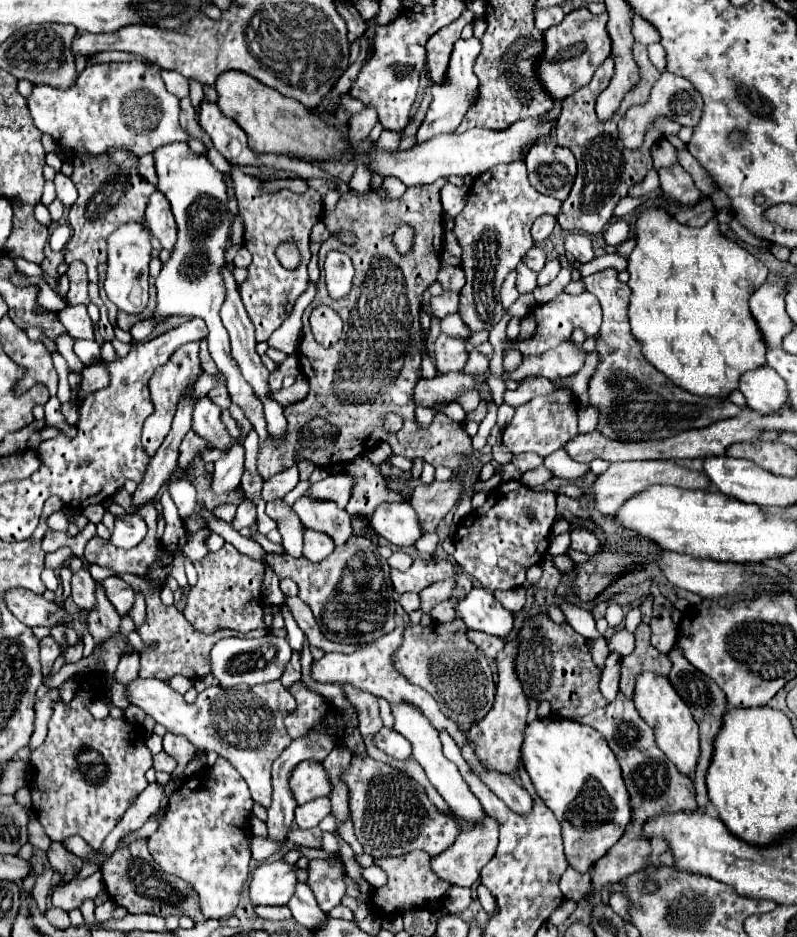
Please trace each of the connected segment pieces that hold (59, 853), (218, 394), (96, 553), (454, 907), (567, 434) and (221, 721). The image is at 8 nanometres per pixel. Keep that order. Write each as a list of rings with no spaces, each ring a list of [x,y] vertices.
[[[52,843],[48,849],[48,861],[52,865],[54,871],[58,871],[62,875],[62,883],[68,883],[76,877],[76,873],[80,871],[82,859],[72,855],[64,843]]]
[[[214,387],[210,393],[208,393],[208,399],[212,403],[216,403],[220,409],[228,409],[230,407],[230,395],[226,391],[226,387]]]
[[[122,487],[122,489],[118,489],[114,495],[112,495],[112,501],[114,503],[120,503],[124,509],[126,509],[126,513],[130,513],[130,515],[140,515],[142,519],[146,519],[146,525],[148,525],[148,535],[144,537],[144,541],[138,545],[138,547],[134,547],[134,549],[130,549],[130,551],[126,551],[126,549],[118,549],[118,547],[114,547],[110,541],[106,541],[106,539],[102,539],[102,537],[92,537],[88,543],[86,543],[86,551],[84,551],[84,557],[90,561],[90,563],[96,563],[96,565],[100,565],[100,567],[104,567],[104,569],[112,569],[114,573],[134,573],[134,575],[146,575],[148,573],[148,569],[168,551],[164,545],[162,545],[162,541],[156,537],[156,517],[158,517],[158,511],[156,511],[156,507],[154,507],[154,501],[150,501],[150,503],[144,503],[144,505],[140,505],[140,507],[136,507],[134,503],[132,503],[132,495]]]
[[[452,885],[452,887],[446,891],[446,897],[444,897],[444,907],[446,907],[450,913],[462,913],[462,911],[470,905],[470,901],[472,901],[470,889]]]
[[[556,385],[554,391],[548,395],[534,397],[526,405],[516,407],[514,419],[508,427],[504,427],[502,443],[514,453],[538,453],[540,457],[548,457],[556,449],[560,449],[566,441],[574,439],[578,435],[578,405],[574,401],[574,393],[566,385]]]
[[[136,679],[126,685],[126,689],[128,701],[142,707],[160,725],[164,725],[166,731],[186,737],[198,751],[214,751],[228,759],[248,783],[252,799],[262,807],[270,807],[272,763],[292,743],[284,727],[284,717],[296,707],[296,701],[280,681],[232,689],[214,685],[198,693],[194,703],[186,703],[180,693],[160,679]]]

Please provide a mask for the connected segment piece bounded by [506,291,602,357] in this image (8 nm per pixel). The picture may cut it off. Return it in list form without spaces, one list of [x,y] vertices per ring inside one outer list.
[[[584,291],[580,295],[568,295],[568,293],[558,293],[552,301],[540,303],[536,305],[536,309],[532,307],[530,313],[526,317],[522,317],[520,321],[520,335],[512,341],[508,341],[506,351],[508,349],[518,349],[522,353],[522,357],[536,357],[540,353],[546,353],[548,349],[558,346],[562,341],[570,339],[576,327],[581,328],[586,338],[595,336],[602,323],[602,309],[598,299]]]

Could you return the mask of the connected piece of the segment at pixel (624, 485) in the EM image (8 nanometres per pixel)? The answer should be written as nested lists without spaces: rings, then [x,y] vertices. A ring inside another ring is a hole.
[[[616,461],[612,463],[604,473],[596,475],[594,479],[594,507],[596,511],[600,511],[602,515],[614,515],[616,509],[634,493],[650,487],[650,485],[676,485],[676,487],[688,487],[688,489],[704,489],[710,485],[710,479],[706,479],[706,475],[696,473],[696,471],[688,471],[672,461]]]

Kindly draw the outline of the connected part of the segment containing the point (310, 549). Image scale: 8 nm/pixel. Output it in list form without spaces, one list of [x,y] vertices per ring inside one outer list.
[[[306,529],[306,533],[304,533],[304,551],[302,553],[312,563],[318,563],[318,561],[326,559],[334,549],[336,549],[336,545],[326,533],[314,531],[314,529]]]

